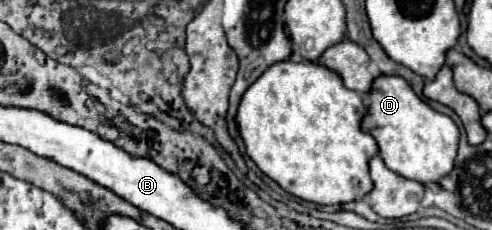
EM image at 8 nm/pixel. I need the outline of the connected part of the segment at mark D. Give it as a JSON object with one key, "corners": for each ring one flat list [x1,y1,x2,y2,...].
{"corners":[[397,75,375,77,367,93,367,111,361,119,361,129,373,135,377,141,383,163,407,179,437,183,439,177,453,169,459,143,457,125,451,117,437,113,425,101,421,101,407,81]]}

